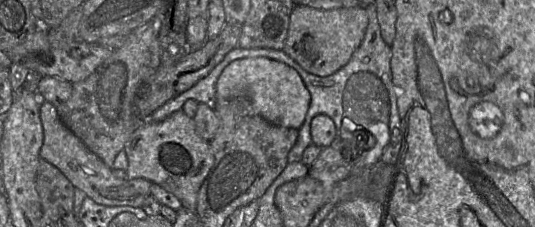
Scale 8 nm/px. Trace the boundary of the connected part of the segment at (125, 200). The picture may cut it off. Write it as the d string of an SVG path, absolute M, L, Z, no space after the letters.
M50 102L41 103L40 117L44 133L40 159L59 169L75 188L83 191L98 204L142 207L145 198L151 194L150 181L143 178L122 179L114 175L112 169L65 126L58 115L57 107Z

